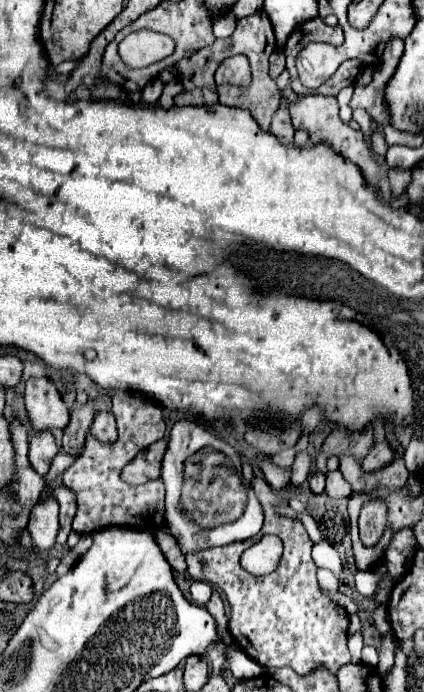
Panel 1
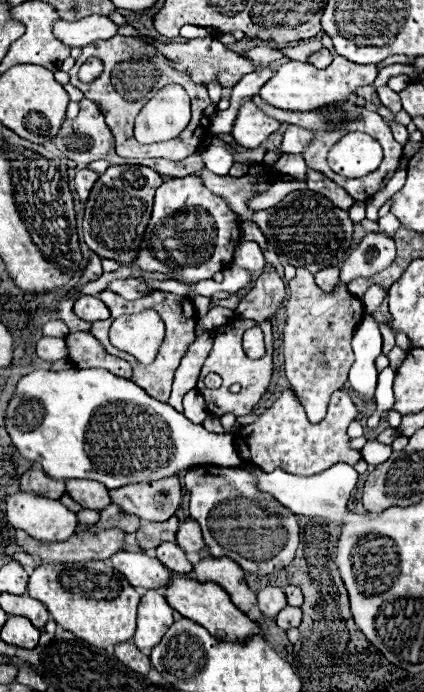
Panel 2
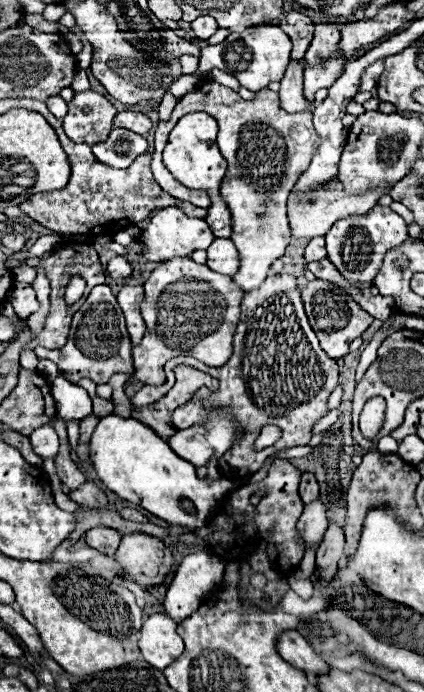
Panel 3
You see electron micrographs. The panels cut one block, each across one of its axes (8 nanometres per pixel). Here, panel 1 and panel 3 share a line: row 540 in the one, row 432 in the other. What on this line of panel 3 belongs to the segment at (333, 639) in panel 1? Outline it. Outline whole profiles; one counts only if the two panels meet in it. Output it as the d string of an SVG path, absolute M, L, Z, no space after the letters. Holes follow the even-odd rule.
M262 284L244 296L240 324L234 334L234 352L222 368L210 368L192 356L188 356L184 364L212 374L220 380L220 388L178 406L172 414L174 426L182 430L192 424L204 424L208 420L208 408L224 407L245 430L246 434L234 442L219 460L221 473L228 478L244 478L258 472L264 458L278 450L306 446L312 438L312 426L328 414L328 396L338 384L338 364L320 350L316 334L304 316L300 290L296 284ZM260 388L262 408L256 404ZM202 396L206 396L206 406L200 402ZM264 424L280 426L282 438L274 446L254 452L254 441Z

